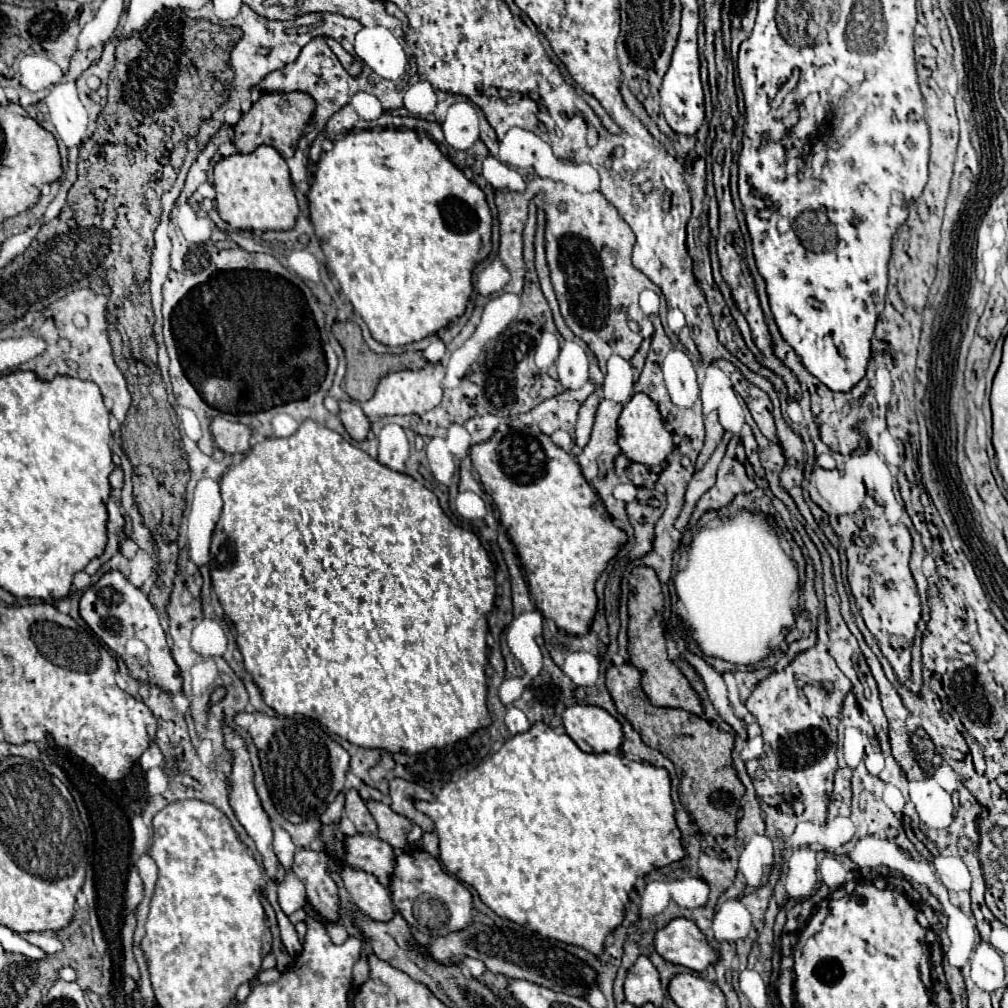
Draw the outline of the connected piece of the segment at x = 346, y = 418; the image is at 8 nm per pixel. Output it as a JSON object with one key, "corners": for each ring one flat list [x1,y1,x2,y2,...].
{"corners":[[339,401,339,419,345,427,345,431,355,441,363,441,369,433,369,419,365,417,363,409,355,401]]}

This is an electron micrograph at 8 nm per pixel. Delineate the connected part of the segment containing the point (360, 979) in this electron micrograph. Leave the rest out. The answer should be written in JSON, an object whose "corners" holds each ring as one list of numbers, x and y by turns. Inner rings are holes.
{"corners":[[359,959,353,967,353,981,357,985,363,985,367,979,369,979,369,963,367,959]]}

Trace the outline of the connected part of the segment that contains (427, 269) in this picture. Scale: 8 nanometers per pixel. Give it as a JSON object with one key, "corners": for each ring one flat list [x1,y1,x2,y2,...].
{"corners":[[367,129,367,131,347,133,341,141,335,141,333,149,323,153,323,157,319,159,317,173,315,173,315,179,307,193,307,199,309,199,311,223,315,225,315,233,321,239,327,269,339,281,341,293,345,293,345,297,353,305,355,313,361,315,361,319,369,327,375,341,389,345,389,347,399,347,399,345,407,345,413,341,421,341,427,335,433,335,439,329,443,329,445,325,449,325,455,317,461,317,465,313,465,307,473,293,471,271,491,251,491,213,489,213,489,205,485,201,485,193,475,183,471,183,437,149,437,145,427,135,419,135,417,131,407,131,407,129,381,129,381,131]]}

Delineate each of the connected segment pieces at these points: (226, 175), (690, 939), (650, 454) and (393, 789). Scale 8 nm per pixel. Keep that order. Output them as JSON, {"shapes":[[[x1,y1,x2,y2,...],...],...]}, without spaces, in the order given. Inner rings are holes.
{"shapes":[[[259,145,249,155,223,157,213,171,213,187,217,191,219,217,233,229,259,229,259,231,285,231,295,225,299,205,293,193,291,177,285,159,269,145]],[[673,919,669,925,655,933,655,951,673,965,683,965,691,971,705,971,707,965,717,961,717,953,705,941,699,927,685,919]],[[645,393,633,395,633,399,623,407,617,423,619,423,619,441,617,443,629,461,653,467,653,465,663,463,667,459,667,455,673,451,671,433,665,429,663,417,661,417,657,405]],[[391,779,389,781,389,797,391,797,391,809,403,817,407,817,409,821,413,821,415,825,419,825,423,831,433,831,433,823,427,815,419,813,415,807,413,807,413,801,415,799,427,799,431,801,433,799,433,793,423,789,421,785,417,783,411,783,411,781,405,781,405,779]]]}

